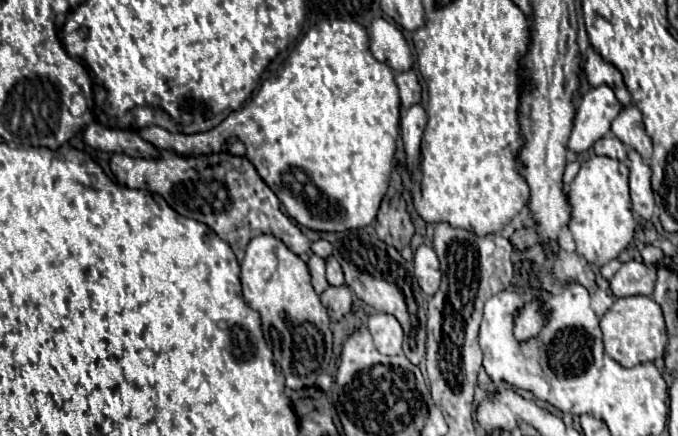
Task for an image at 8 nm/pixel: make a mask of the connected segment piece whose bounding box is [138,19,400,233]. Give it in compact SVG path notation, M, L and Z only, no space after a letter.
M334 19L312 27L290 53L282 69L272 79L262 83L254 99L240 113L234 111L210 133L182 135L170 133L162 127L146 127L138 133L154 147L180 157L219 153L228 137L236 135L246 145L248 161L256 167L264 183L276 193L286 213L300 225L326 233L358 229L374 221L390 183L398 127L400 95L392 69L374 59L370 51L370 37L360 23Z

